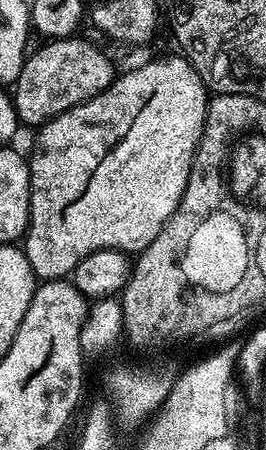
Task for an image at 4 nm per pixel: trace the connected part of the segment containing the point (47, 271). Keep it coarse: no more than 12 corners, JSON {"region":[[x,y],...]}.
{"region":[[183,54],[39,125],[41,281],[176,213],[210,92]]}

